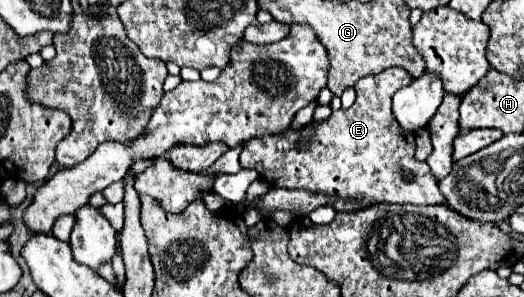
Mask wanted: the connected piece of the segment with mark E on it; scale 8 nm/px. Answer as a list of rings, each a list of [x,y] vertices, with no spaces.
[[[390,67],[374,77],[364,77],[354,85],[356,101],[352,107],[336,109],[328,119],[312,121],[300,129],[286,129],[280,135],[264,135],[246,141],[240,153],[240,165],[244,169],[258,171],[270,187],[312,191],[328,197],[358,201],[364,207],[370,207],[374,203],[440,205],[444,203],[444,197],[438,189],[438,181],[430,173],[428,163],[418,161],[414,157],[416,147],[406,141],[404,131],[400,129],[396,117],[392,115],[392,95],[412,81],[414,81],[412,75],[408,75],[400,67]]]

